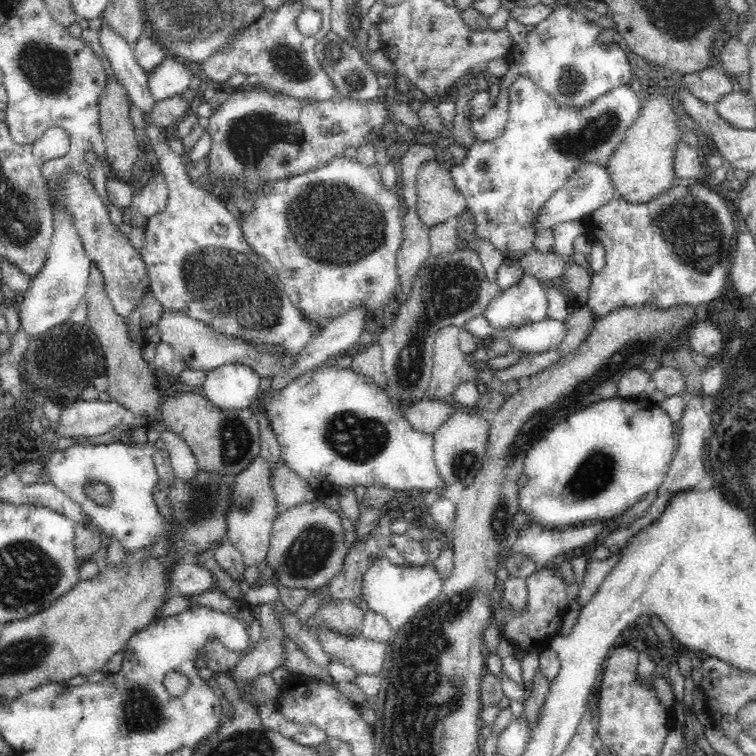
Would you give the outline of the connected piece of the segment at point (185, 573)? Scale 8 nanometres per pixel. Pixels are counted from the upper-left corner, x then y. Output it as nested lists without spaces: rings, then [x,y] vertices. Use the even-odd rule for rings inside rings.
[[[182,563],[176,566],[172,583],[176,593],[182,596],[200,594],[218,585],[212,579],[212,573],[197,563]]]

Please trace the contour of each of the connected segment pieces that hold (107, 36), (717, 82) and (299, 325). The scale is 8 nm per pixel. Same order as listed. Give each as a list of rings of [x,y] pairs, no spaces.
[[[102,18],[98,30],[98,38],[101,48],[103,48],[102,51],[111,62],[114,76],[124,85],[131,102],[136,105],[140,112],[148,114],[157,100],[151,95],[147,83],[148,75],[138,65],[132,46],[122,40],[122,37],[111,32],[110,25],[106,24],[104,18]]]
[[[712,66],[692,74],[684,74],[682,81],[696,98],[709,105],[718,102],[725,94],[734,92],[731,80]]]
[[[148,123],[145,129],[150,140],[150,148],[156,152],[159,170],[163,173],[169,188],[166,209],[147,219],[144,226],[146,243],[139,250],[148,271],[148,288],[152,289],[154,298],[165,309],[182,312],[187,317],[203,322],[212,330],[228,337],[275,346],[290,356],[302,353],[306,344],[313,338],[310,323],[302,318],[302,313],[287,296],[276,270],[264,258],[254,253],[243,237],[232,212],[226,208],[222,200],[192,184],[182,155],[174,153],[168,142],[170,128]]]

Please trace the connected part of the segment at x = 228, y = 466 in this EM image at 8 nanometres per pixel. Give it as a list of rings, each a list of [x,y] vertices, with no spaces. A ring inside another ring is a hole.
[[[182,392],[164,400],[160,414],[164,414],[160,418],[164,418],[167,430],[179,434],[190,447],[202,470],[237,475],[260,455],[259,416],[253,408],[222,410],[216,403],[210,402],[208,395]]]

